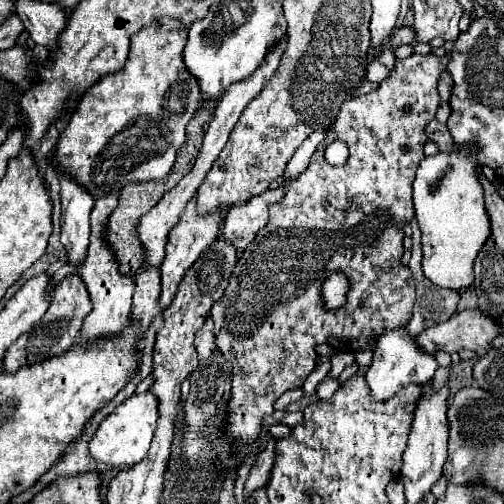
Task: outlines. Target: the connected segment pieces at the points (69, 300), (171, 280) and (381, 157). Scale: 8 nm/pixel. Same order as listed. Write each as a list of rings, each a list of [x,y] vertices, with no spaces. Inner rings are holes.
[[[67,275],[63,281],[59,281],[53,291],[51,291],[51,305],[47,309],[47,313],[43,315],[43,319],[31,327],[31,331],[23,333],[5,353],[3,359],[3,371],[5,373],[15,373],[19,371],[23,365],[33,365],[37,361],[45,361],[49,357],[57,357],[57,355],[65,355],[75,343],[77,343],[77,335],[79,329],[83,325],[85,315],[91,311],[91,301],[89,301],[89,293],[87,287],[83,283],[83,279],[79,275]]]
[[[195,199],[189,201],[185,213],[181,215],[177,227],[173,227],[173,231],[169,233],[169,241],[165,247],[165,259],[161,263],[161,295],[159,295],[159,305],[161,309],[167,309],[177,293],[179,281],[183,279],[185,271],[201,257],[201,253],[217,239],[217,231],[221,227],[221,219],[223,215],[207,215],[205,219],[197,219],[197,215],[193,215],[193,207],[195,207]]]
[[[411,55],[403,61],[397,61],[395,63],[395,69],[393,69],[393,75],[387,77],[385,81],[379,83],[379,89],[375,89],[373,93],[367,93],[367,95],[361,95],[361,97],[353,97],[349,101],[345,101],[341,105],[341,111],[339,111],[339,117],[333,125],[333,139],[341,139],[349,145],[349,159],[345,165],[341,167],[331,167],[325,157],[323,157],[323,151],[325,151],[325,143],[321,143],[317,147],[317,151],[313,153],[313,159],[309,163],[309,167],[297,175],[297,179],[289,181],[285,185],[285,195],[279,203],[273,203],[269,205],[269,223],[257,233],[255,241],[243,251],[243,255],[239,257],[239,261],[235,263],[233,267],[233,273],[231,273],[231,279],[229,279],[229,285],[223,293],[223,297],[219,301],[213,303],[211,307],[211,317],[215,321],[215,337],[217,337],[217,347],[219,351],[231,351],[227,353],[227,361],[231,365],[231,395],[229,395],[229,401],[227,401],[227,411],[229,411],[229,419],[225,419],[225,447],[233,449],[235,445],[239,445],[241,441],[241,447],[247,447],[251,441],[257,439],[259,431],[261,431],[261,421],[263,417],[271,415],[275,409],[273,409],[273,403],[289,389],[299,389],[303,387],[303,381],[309,377],[309,373],[315,369],[317,365],[317,351],[315,347],[321,345],[321,343],[343,343],[343,347],[347,351],[361,351],[365,349],[369,343],[377,343],[379,335],[383,331],[393,331],[393,329],[399,329],[399,327],[405,327],[411,319],[411,311],[413,311],[413,305],[415,305],[415,281],[413,281],[413,275],[409,271],[409,267],[401,265],[401,257],[403,257],[403,227],[405,223],[409,223],[413,217],[415,217],[415,211],[413,211],[413,199],[411,199],[411,183],[413,183],[413,175],[421,163],[421,159],[425,157],[423,155],[423,145],[427,143],[425,139],[425,123],[433,121],[435,119],[435,111],[439,107],[439,95],[437,95],[437,83],[439,83],[439,77],[441,73],[447,69],[447,63],[449,63],[449,57],[437,57],[437,55]],[[405,105],[413,105],[413,113],[407,113],[403,111]],[[329,273],[343,273],[349,281],[349,289],[347,289],[347,295],[345,295],[345,305],[339,307],[339,309],[327,309],[325,303],[323,303],[323,295],[321,295],[321,287],[323,287],[323,281],[329,277]]]

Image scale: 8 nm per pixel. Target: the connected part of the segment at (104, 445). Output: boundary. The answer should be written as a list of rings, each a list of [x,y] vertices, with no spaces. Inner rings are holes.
[[[149,391],[141,395],[131,395],[111,415],[107,415],[101,421],[97,433],[89,441],[89,455],[97,463],[117,469],[129,469],[147,457],[149,443],[155,433],[155,423],[157,423],[157,397],[153,397]]]

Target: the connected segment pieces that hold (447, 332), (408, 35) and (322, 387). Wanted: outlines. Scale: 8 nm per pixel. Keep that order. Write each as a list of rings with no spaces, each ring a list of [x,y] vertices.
[[[461,311],[453,319],[433,325],[415,337],[415,343],[435,355],[435,351],[457,353],[461,349],[473,349],[477,353],[489,351],[491,341],[499,335],[489,315],[475,311]]]
[[[399,27],[399,29],[391,35],[389,43],[393,43],[393,47],[399,47],[399,45],[405,45],[405,43],[411,43],[413,39],[415,39],[415,35],[413,35],[413,29],[411,29],[411,27]]]
[[[325,377],[325,379],[319,383],[319,387],[317,387],[317,397],[331,399],[331,397],[335,395],[337,387],[339,387],[339,383],[337,383],[335,379],[329,379],[329,377]]]

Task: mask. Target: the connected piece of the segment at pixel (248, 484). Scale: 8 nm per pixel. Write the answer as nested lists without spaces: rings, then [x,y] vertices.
[[[271,441],[271,443],[267,445],[267,449],[259,453],[255,465],[253,465],[251,471],[249,471],[249,477],[247,477],[247,481],[245,481],[245,501],[253,501],[249,495],[251,495],[253,491],[263,489],[263,487],[267,485],[267,481],[269,481],[269,473],[271,473],[273,459],[275,459],[275,445],[273,445],[273,443],[275,443],[275,441]]]

